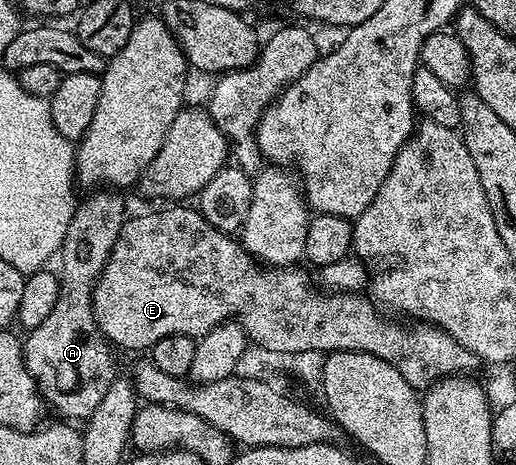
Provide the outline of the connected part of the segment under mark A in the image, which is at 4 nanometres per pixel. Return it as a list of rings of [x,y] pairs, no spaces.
[[[94,190],[89,193],[90,196],[86,201],[79,203],[75,207],[72,214],[72,222],[68,222],[68,234],[64,234],[64,242],[60,249],[60,261],[62,260],[62,272],[60,271],[60,287],[58,290],[58,297],[56,298],[56,306],[52,306],[52,311],[48,313],[48,318],[44,318],[44,322],[40,322],[40,326],[29,329],[25,333],[24,343],[22,346],[22,353],[24,354],[24,362],[28,366],[28,374],[32,374],[32,378],[38,383],[38,391],[42,393],[43,401],[47,405],[50,404],[59,412],[59,417],[65,418],[70,422],[85,421],[96,410],[96,406],[100,406],[100,402],[104,402],[104,394],[108,394],[108,386],[112,386],[112,382],[116,378],[116,372],[114,372],[114,356],[112,351],[112,345],[105,336],[102,335],[102,331],[98,328],[98,323],[94,321],[94,287],[96,282],[100,278],[100,274],[104,270],[104,266],[108,262],[108,258],[112,254],[112,246],[116,246],[116,238],[120,238],[120,230],[127,222],[127,214],[125,210],[124,199],[117,191],[114,190]]]

